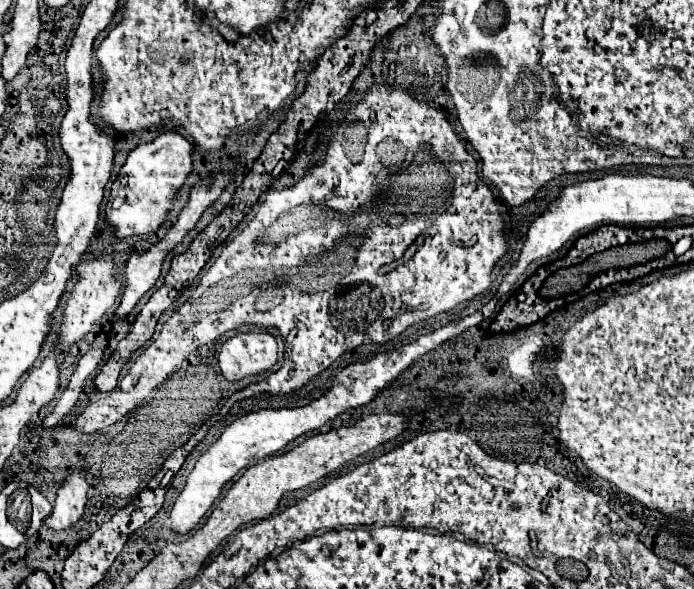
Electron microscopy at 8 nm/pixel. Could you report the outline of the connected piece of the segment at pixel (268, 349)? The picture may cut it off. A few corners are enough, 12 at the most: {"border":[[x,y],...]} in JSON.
{"border":[[266,330],[234,334],[220,346],[220,372],[240,380],[276,364]]}

